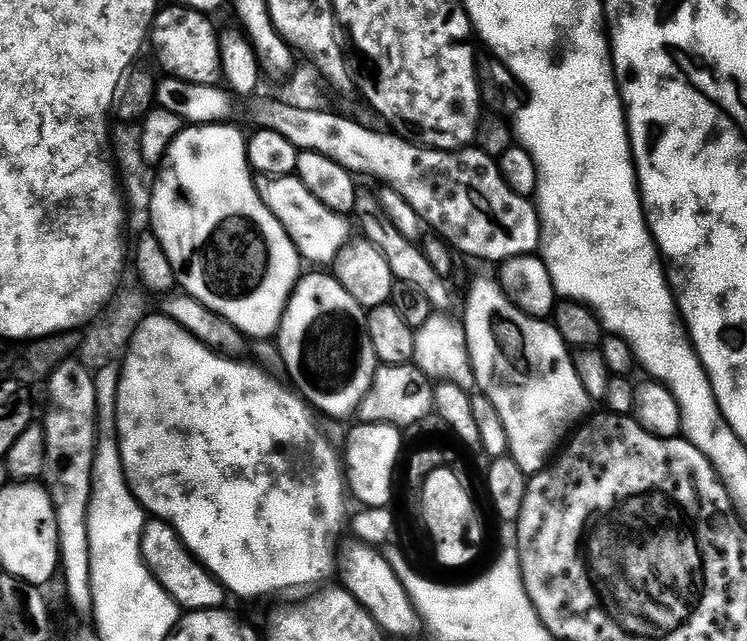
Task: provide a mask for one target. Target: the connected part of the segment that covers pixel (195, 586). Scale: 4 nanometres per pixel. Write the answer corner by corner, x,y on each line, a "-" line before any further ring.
149,519
142,534
142,558
159,582
180,605
181,609
201,612
211,608
224,608
226,589
180,540
180,535
165,520

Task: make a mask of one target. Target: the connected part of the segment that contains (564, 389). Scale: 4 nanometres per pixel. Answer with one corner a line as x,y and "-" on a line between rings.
488,276
478,277
469,286
462,327
468,344
468,359
475,376
475,387
487,396
502,418
510,458
518,462
518,466
522,466
525,474
542,471
548,467
554,453
565,443
569,433
589,415
588,407
593,407
594,404
582,386
582,378
578,378
576,361
570,346
556,329
555,323
544,318
527,316
504,292
499,279
492,277
491,280

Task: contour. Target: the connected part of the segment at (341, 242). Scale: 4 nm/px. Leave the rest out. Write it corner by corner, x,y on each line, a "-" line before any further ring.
296,174
290,176
257,175
255,181
262,202
268,207
270,214
274,214
278,222
282,222
286,234
294,242
301,257
307,263
309,260
312,266
335,265
336,257
343,251
344,245
349,243
353,235
351,234
352,228
348,225
349,217
319,201

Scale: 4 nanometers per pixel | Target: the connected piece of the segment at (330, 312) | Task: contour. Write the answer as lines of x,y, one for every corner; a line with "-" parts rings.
312,270
312,273
301,275
296,283
292,297
284,316
280,319
280,356
288,367
288,376
293,380
295,391
299,392
317,413
325,412
328,416
348,416
359,409
374,382
378,367
374,342
370,342
368,329
368,312
344,289
335,278
328,276
324,270

